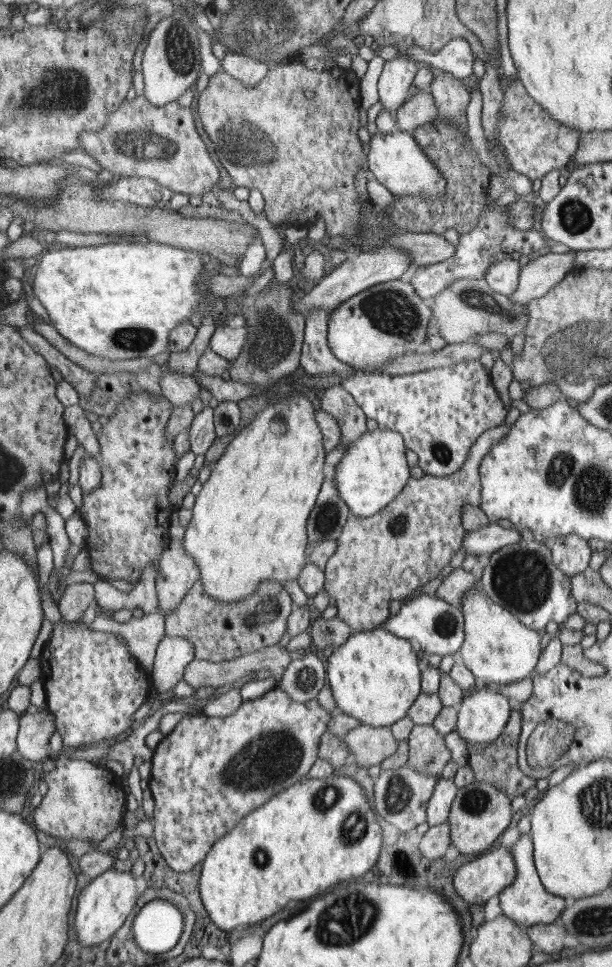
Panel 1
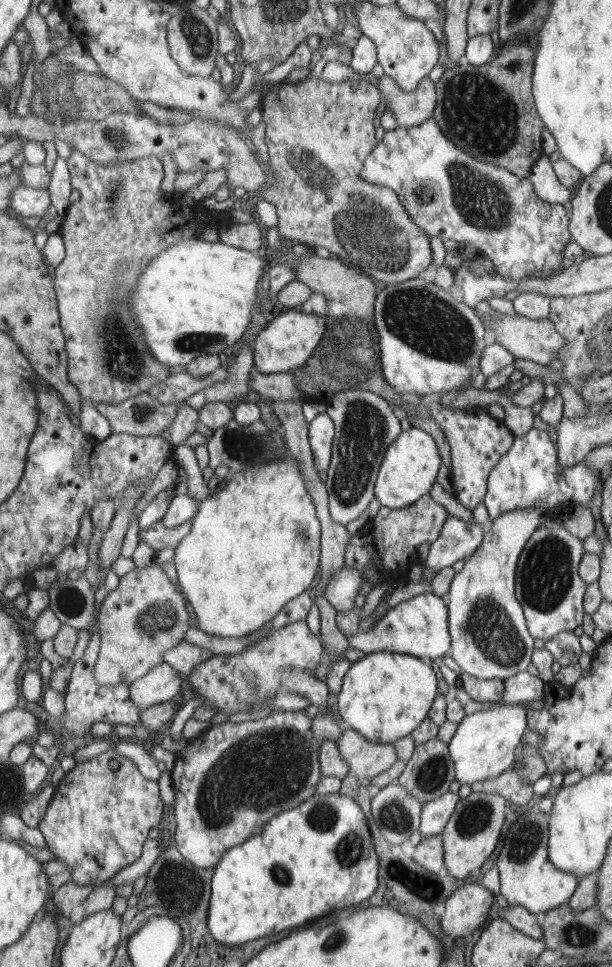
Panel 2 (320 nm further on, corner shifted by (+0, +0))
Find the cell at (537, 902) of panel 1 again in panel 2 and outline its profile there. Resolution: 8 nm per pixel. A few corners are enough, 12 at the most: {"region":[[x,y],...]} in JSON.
{"region":[[527,807],[496,860],[509,905],[539,913],[579,883],[548,856],[549,813]]}

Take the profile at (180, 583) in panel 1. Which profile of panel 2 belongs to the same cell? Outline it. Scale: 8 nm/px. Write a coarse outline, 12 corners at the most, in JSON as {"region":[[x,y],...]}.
{"region":[[158,564],[104,598],[93,675],[132,685],[184,641],[190,614]]}

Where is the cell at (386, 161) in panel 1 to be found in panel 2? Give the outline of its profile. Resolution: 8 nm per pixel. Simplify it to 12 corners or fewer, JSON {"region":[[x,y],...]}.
{"region":[[433,117],[363,177],[506,280],[564,266],[564,205],[472,158]]}

